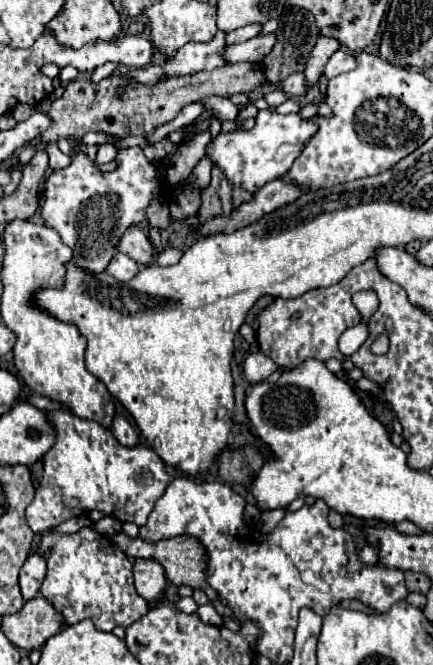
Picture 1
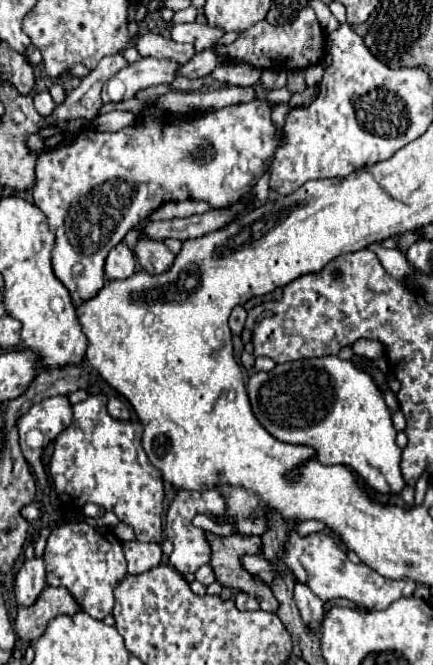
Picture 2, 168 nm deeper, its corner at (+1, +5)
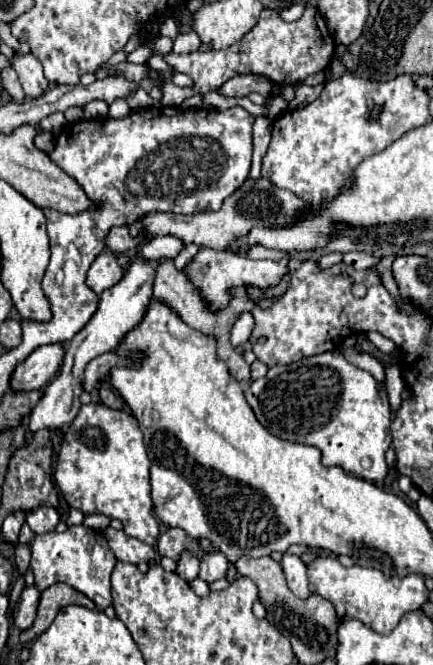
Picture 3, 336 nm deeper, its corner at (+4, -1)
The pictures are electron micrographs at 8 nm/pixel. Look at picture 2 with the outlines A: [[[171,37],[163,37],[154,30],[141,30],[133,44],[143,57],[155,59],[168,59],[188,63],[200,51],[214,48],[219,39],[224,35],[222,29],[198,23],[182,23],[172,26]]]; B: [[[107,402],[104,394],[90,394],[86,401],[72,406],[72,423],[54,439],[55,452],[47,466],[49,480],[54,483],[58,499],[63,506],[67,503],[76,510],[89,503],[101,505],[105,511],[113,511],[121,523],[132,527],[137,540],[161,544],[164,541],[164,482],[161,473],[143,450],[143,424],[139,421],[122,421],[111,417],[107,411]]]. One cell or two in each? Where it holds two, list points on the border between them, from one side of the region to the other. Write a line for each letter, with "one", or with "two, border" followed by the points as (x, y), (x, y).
A: two, border (171, 38), (177, 42), (192, 44), (200, 50)
B: one

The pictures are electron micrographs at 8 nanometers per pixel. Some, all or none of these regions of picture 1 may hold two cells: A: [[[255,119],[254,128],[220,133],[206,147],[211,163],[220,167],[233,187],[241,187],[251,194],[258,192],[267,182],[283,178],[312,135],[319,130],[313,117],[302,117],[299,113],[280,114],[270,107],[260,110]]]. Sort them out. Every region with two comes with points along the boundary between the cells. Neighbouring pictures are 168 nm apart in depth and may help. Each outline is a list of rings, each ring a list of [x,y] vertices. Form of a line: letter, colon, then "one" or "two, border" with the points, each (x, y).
A: one

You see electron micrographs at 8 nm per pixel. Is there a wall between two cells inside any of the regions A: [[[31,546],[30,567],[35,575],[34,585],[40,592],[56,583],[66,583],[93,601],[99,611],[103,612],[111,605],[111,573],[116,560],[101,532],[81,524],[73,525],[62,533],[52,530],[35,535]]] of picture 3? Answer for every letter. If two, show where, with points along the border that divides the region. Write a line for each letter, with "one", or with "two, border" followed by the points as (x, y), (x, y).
A: one

